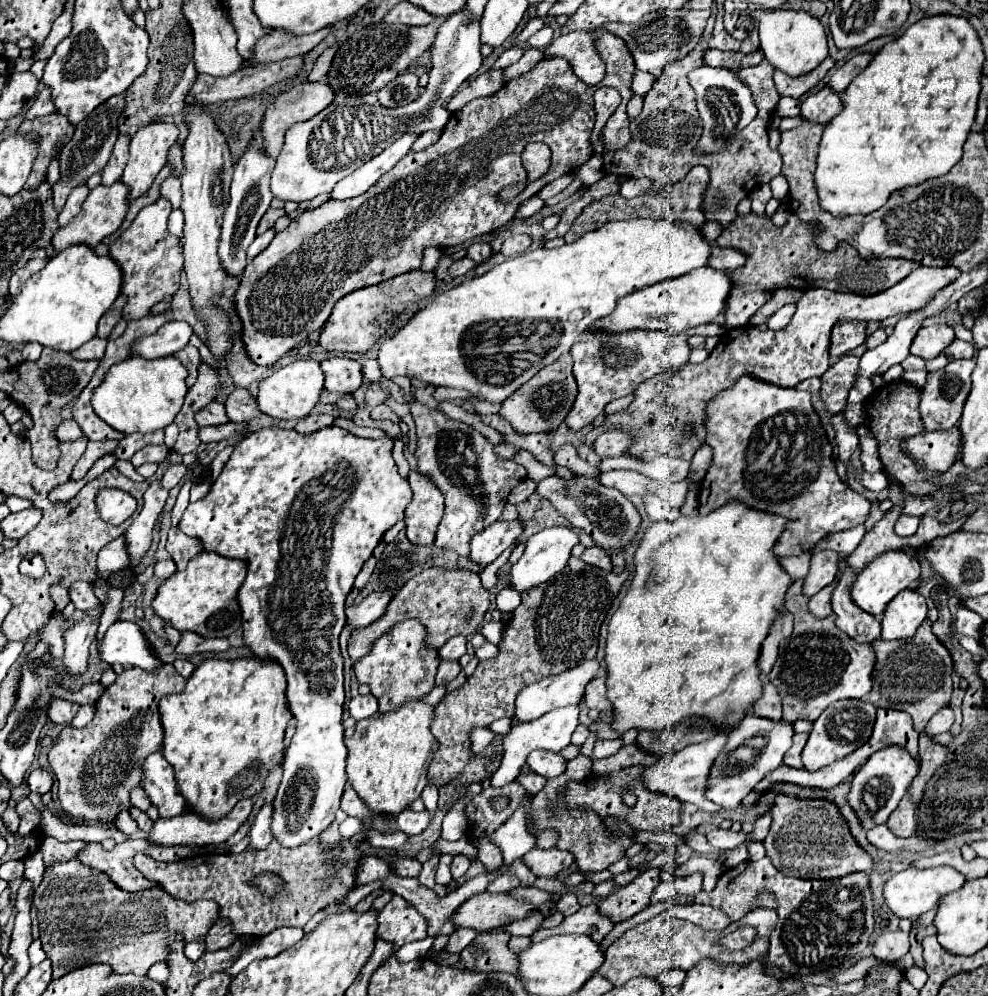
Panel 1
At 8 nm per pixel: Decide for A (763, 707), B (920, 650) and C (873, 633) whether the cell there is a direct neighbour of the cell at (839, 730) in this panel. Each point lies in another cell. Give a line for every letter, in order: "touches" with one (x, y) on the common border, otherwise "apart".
A: apart
B: touches (869, 702)
C: apart

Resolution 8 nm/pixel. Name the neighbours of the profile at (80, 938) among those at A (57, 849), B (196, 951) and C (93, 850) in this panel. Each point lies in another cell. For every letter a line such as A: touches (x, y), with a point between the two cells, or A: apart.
A: touches (61, 862)
B: touches (195, 940)
C: touches (112, 881)

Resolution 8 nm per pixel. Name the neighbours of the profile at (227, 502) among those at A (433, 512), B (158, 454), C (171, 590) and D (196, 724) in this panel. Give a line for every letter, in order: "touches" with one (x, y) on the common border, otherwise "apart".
A: touches (410, 499)
B: apart
C: touches (242, 581)
D: touches (283, 677)

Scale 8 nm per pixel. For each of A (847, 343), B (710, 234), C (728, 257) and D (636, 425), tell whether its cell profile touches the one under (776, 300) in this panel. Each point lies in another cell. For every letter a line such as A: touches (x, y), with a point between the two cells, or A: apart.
A: apart
B: apart
C: apart
D: touches (757, 326)

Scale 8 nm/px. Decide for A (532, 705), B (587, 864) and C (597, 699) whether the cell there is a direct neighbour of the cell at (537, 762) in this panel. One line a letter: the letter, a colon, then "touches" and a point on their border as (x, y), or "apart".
A: apart
B: touches (561, 773)
C: apart

